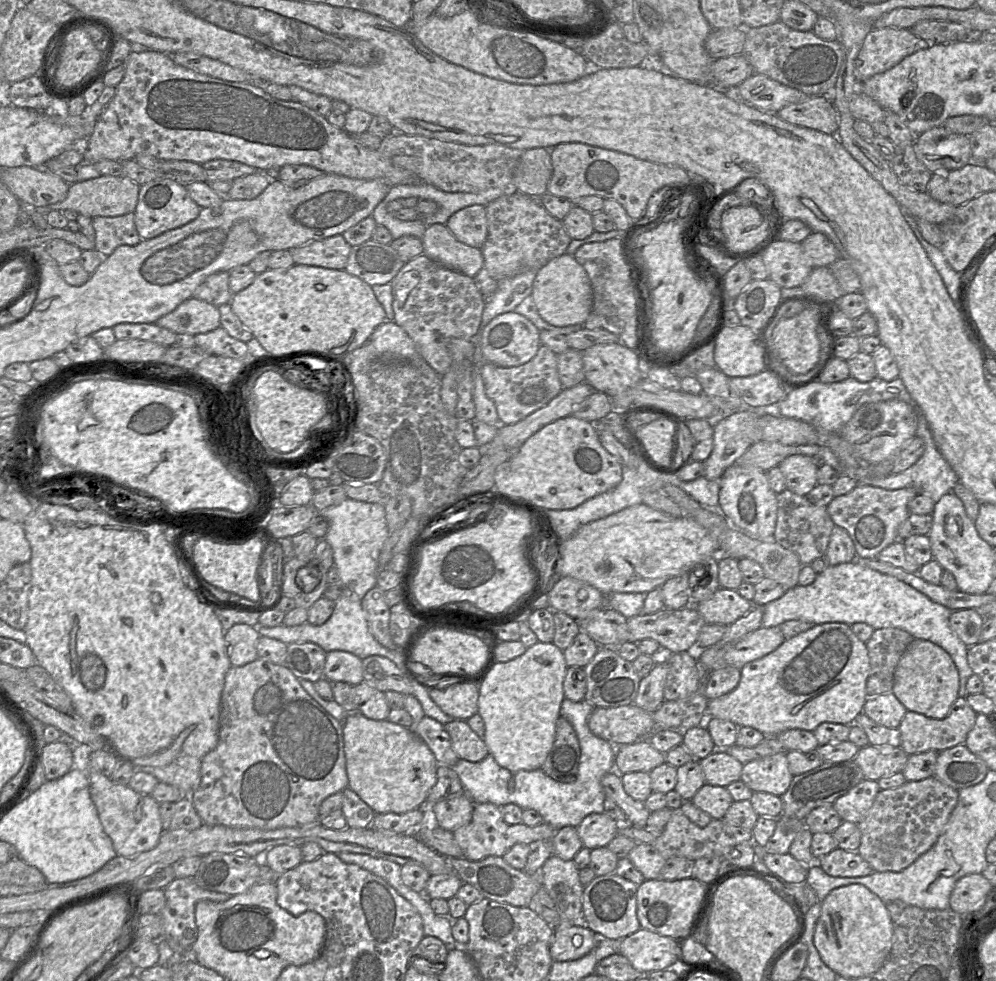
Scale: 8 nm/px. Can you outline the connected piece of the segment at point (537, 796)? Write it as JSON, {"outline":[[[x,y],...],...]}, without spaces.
{"outline":[[[564,698],[561,705],[560,716],[572,725],[580,745],[578,777],[572,783],[557,782],[541,769],[510,771],[500,766],[490,754],[479,762],[459,759],[452,769],[457,773],[465,793],[474,803],[492,803],[499,807],[512,803],[523,810],[537,811],[542,816],[544,823],[556,830],[565,826],[577,828],[587,815],[604,813],[606,795],[601,785],[601,779],[614,770],[616,747],[595,736],[588,727],[588,719],[594,709],[595,707],[585,699],[574,702]]]}

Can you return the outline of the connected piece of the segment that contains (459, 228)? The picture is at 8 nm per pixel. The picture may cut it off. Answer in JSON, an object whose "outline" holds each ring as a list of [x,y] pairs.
{"outline":[[[480,204],[464,207],[449,217],[446,226],[458,241],[481,249],[487,237],[486,208]]]}

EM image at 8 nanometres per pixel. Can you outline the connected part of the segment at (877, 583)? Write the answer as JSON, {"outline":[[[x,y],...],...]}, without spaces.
{"outline":[[[849,562],[827,565],[811,584],[797,585],[780,598],[764,605],[762,627],[770,628],[789,620],[799,620],[814,625],[828,622],[852,625],[861,622],[870,625],[874,630],[888,627],[902,629],[914,639],[933,642],[951,656],[959,673],[958,695],[966,698],[966,683],[973,671],[968,665],[968,647],[950,628],[951,612],[947,607],[933,602],[923,593],[891,575]]]}

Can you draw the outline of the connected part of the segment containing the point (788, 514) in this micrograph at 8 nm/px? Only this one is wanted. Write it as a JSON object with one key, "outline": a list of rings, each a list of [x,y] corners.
{"outline":[[[788,489],[777,494],[777,520],[773,540],[797,554],[803,565],[809,565],[825,556],[834,527],[827,507],[813,505],[805,496]]]}

